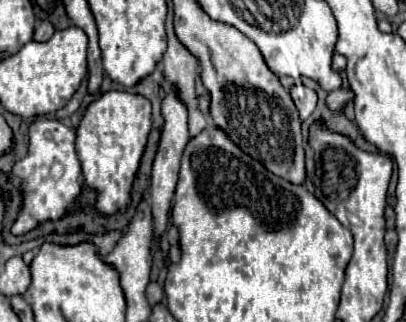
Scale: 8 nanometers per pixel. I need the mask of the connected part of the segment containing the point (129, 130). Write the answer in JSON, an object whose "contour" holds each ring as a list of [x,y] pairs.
{"contour":[[[117,90],[101,94],[97,100],[93,100],[89,104],[87,112],[83,114],[83,118],[81,118],[79,126],[77,126],[77,156],[79,156],[79,162],[83,166],[85,184],[91,190],[95,190],[95,194],[97,194],[95,208],[103,216],[113,216],[113,214],[125,212],[129,208],[133,180],[135,180],[135,174],[139,170],[141,156],[145,152],[149,132],[151,132],[151,104],[149,104],[147,98],[143,98],[139,94],[117,92]]]}

